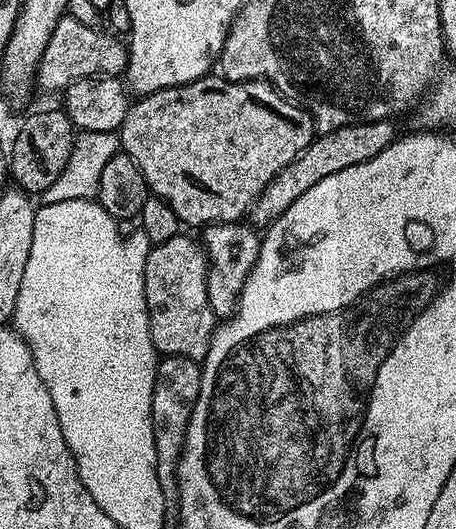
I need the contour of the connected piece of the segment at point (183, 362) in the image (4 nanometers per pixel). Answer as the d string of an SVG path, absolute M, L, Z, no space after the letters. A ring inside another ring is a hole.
M166 355L157 362L154 393L152 394L152 424L154 425L154 453L158 481L162 485L165 500L177 498L178 484L176 470L180 465L179 457L184 451L184 434L190 425L190 413L198 401L200 392L201 364L195 359L181 355Z

